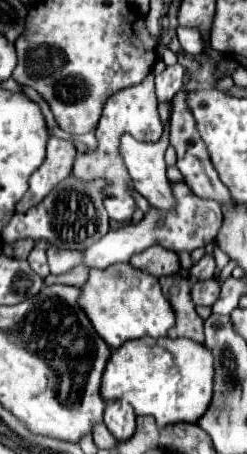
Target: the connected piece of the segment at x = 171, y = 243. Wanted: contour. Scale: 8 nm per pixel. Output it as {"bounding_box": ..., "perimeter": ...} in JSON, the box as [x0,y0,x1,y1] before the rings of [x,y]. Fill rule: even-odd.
{"bounding_box":[82,183,224,271],"perimeter":[[[176,183],[172,185],[178,209],[172,211],[160,211],[160,209],[150,209],[148,215],[144,215],[144,219],[140,223],[126,223],[118,229],[110,229],[102,239],[98,239],[90,249],[84,251],[82,257],[82,265],[90,271],[90,269],[106,269],[114,263],[126,263],[130,259],[130,255],[140,253],[152,245],[164,245],[166,249],[172,251],[194,251],[198,247],[206,247],[220,231],[224,215],[222,209],[216,201],[206,201],[196,197],[184,183]]]}

